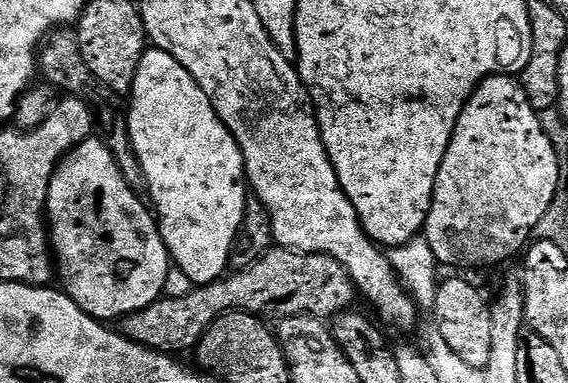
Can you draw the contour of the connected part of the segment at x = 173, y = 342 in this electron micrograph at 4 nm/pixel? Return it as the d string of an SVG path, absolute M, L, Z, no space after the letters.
M270 247L266 253L259 259L255 259L255 263L251 263L246 269L230 272L228 276L222 275L218 281L212 281L210 285L196 286L187 295L183 295L183 299L171 299L162 296L160 301L120 318L119 332L122 337L129 341L153 349L157 353L185 355L181 353L187 352L188 349L189 352L196 350L197 341L207 331L207 327L211 327L214 319L222 317L225 313L234 311L254 315L277 313L278 318L316 317L318 319L332 319L337 314L346 312L352 306L349 304L352 303L353 297L356 298L357 296L357 287L353 283L353 278L334 257L328 257L322 253L298 253L296 249Z

